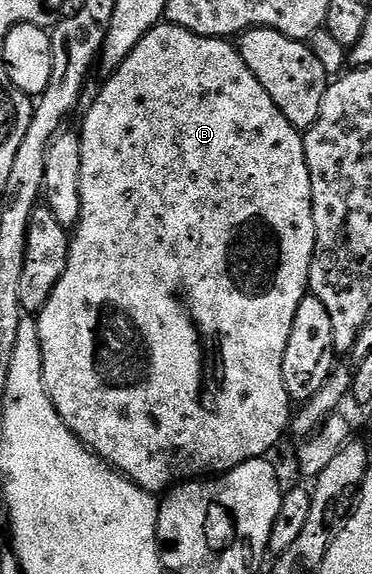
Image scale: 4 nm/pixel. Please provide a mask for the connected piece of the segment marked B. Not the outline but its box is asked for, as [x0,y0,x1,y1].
[37,22,316,494]

